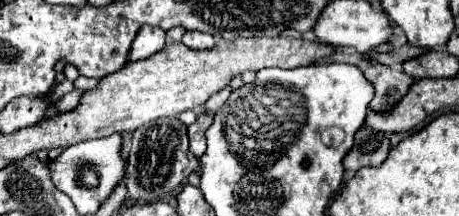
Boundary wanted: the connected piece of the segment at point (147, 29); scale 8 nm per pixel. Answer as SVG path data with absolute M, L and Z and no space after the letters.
M144 25L142 31L138 31L138 35L134 37L134 43L130 47L130 61L148 59L150 55L162 51L164 43L166 43L166 33L160 27Z

